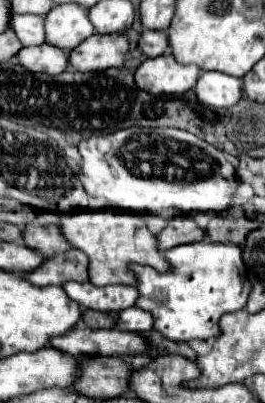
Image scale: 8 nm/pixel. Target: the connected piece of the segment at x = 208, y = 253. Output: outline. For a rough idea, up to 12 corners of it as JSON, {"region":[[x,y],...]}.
{"region":[[241,247],[165,251],[169,271],[131,263],[153,327],[171,341],[217,337],[245,307]]}

